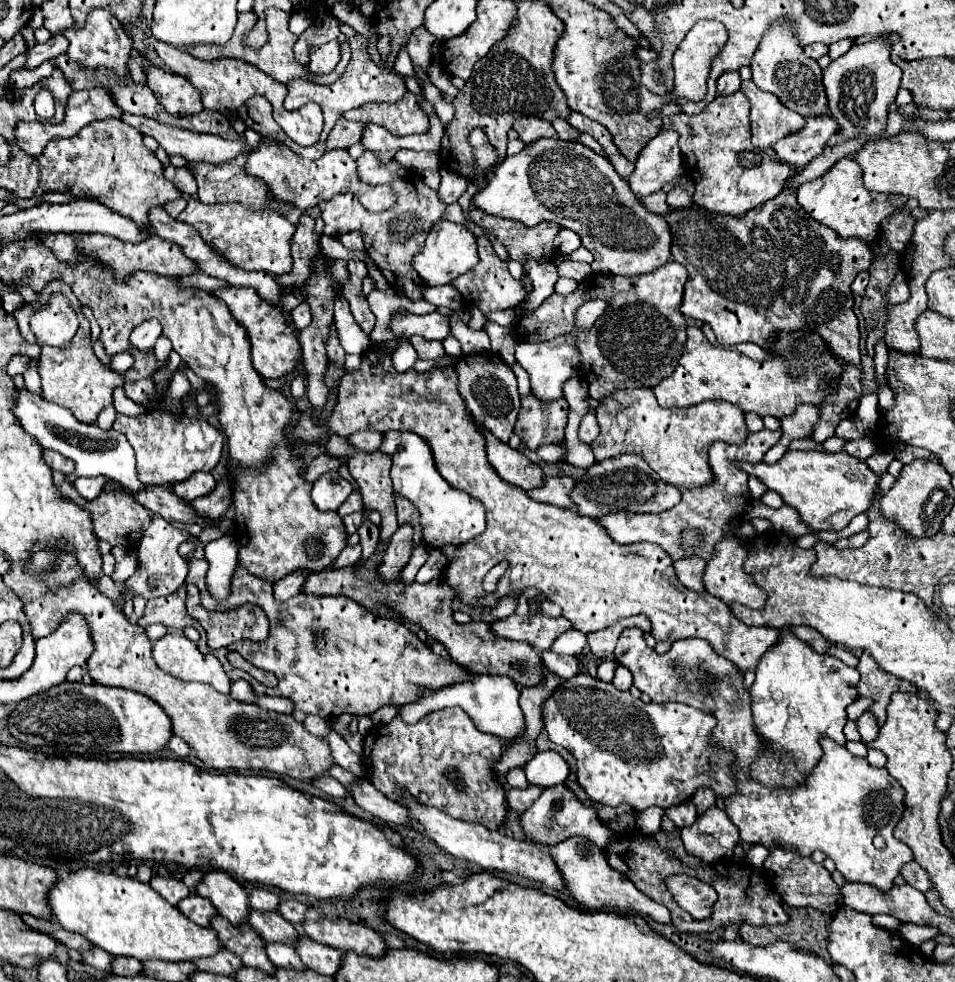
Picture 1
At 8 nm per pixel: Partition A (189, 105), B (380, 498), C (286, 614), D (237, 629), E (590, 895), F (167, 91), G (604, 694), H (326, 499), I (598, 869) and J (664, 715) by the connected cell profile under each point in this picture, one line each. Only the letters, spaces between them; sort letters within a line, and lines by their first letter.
A F
B
C
D
E I
G J
H

